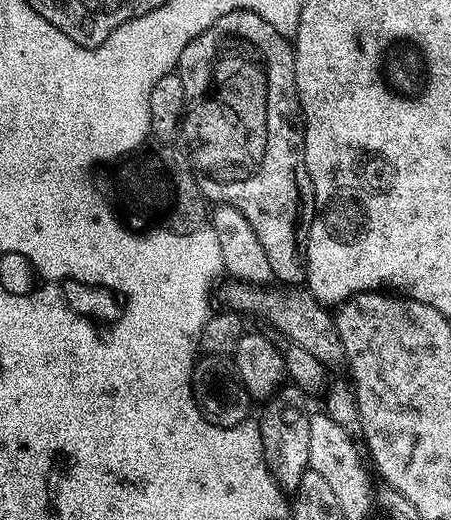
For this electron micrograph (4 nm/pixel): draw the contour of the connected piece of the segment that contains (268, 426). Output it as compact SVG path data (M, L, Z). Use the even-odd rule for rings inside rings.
M294 385L282 386L281 390L264 404L265 412L259 418L263 453L267 469L273 480L282 489L296 488L303 473L309 470L309 454L311 453L310 412L304 411L306 392Z

